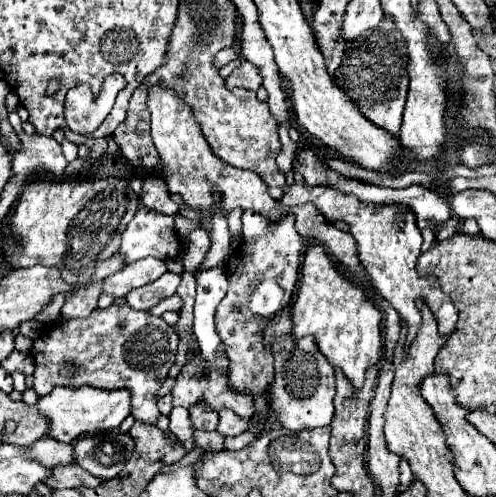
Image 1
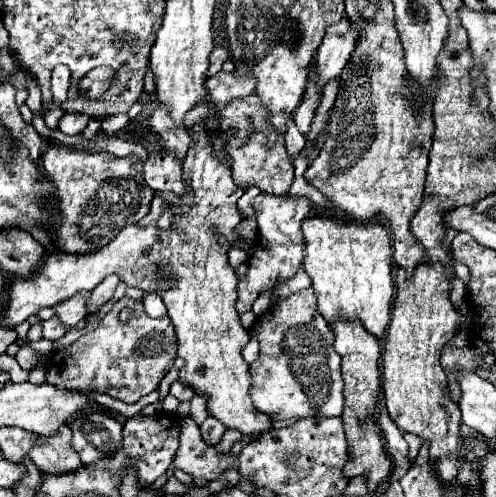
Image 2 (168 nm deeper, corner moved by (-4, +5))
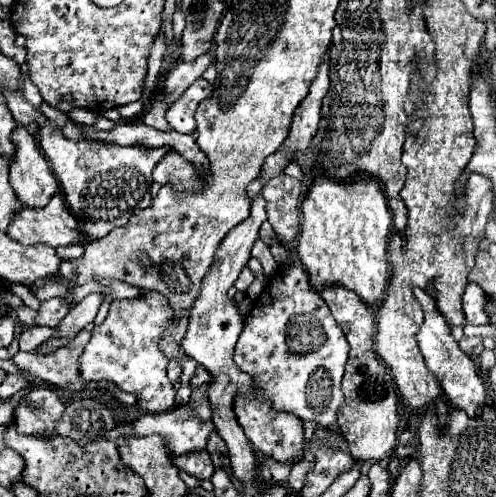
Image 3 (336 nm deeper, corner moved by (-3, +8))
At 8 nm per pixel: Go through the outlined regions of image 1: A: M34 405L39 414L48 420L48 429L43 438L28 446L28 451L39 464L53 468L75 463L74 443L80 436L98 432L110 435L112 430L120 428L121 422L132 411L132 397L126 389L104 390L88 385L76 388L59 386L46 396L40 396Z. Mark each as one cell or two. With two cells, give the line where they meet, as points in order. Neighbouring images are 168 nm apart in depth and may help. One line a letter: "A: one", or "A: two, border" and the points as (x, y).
A: two, border (45, 435), (59, 441), (73, 443)

